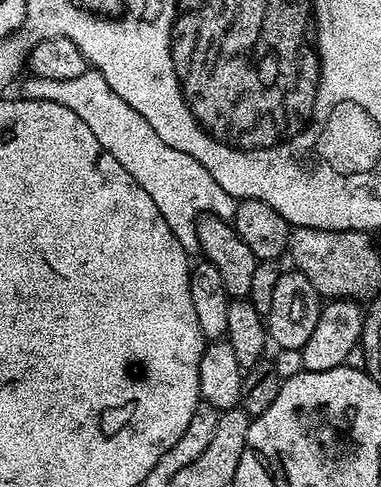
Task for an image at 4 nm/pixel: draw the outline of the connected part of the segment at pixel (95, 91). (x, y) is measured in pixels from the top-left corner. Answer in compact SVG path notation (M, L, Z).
M89 70L78 74L78 78L38 78L34 75L27 77L22 92L25 100L41 100L42 102L58 102L58 106L66 106L66 110L74 110L90 131L94 138L102 142L102 146L118 163L150 194L154 206L158 206L162 218L166 218L166 226L174 230L174 238L182 242L182 246L190 254L200 252L200 242L196 233L196 222L201 216L211 214L220 216L226 221L231 221L236 215L236 197L226 194L218 182L198 162L198 158L190 158L190 154L182 154L182 150L174 150L174 146L166 146L158 134L154 134L154 126L134 110L127 102L122 102L114 90L102 78L102 74Z

